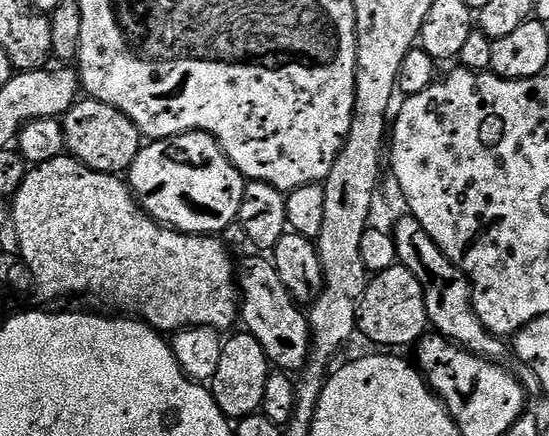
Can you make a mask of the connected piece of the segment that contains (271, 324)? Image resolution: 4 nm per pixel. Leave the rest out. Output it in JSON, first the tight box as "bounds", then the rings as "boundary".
{"bounds":[237,256,311,371],"boundary":[[[266,256],[247,257],[237,265],[237,289],[241,294],[241,325],[261,343],[267,360],[279,371],[302,370],[311,356],[311,326],[306,312],[281,283],[281,275]]]}

